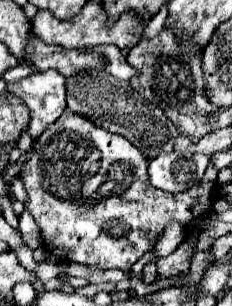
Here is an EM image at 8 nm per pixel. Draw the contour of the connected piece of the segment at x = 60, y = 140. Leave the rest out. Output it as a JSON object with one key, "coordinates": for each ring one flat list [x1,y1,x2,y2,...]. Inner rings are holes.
{"coordinates":[[65,111,53,125,49,125,45,129,45,133,35,141,33,145,33,155,25,161,23,169,21,169,21,181,25,185,25,191,27,191,27,211,33,215,37,227,41,229,41,241,43,245,51,251,51,255,55,255,57,259,61,261,69,261,69,263,79,263,79,265,95,265,95,267,101,267,101,269,131,269,133,263,137,259,141,259,145,253,153,251,153,245,155,241,159,239,159,235,163,233,165,225,169,221,179,221,181,225,193,225,197,219,203,219,211,213,213,209,213,189,215,189,215,183,205,183,205,185,197,185,197,187,191,187,189,191,183,191,183,193,163,193,155,187,149,185,149,173,147,173,147,159,141,155,141,151,129,143,125,137,121,135,115,135,115,133,109,133,105,131,103,127,97,127,95,123,91,123,89,119,77,115,77,113,71,113,71,111]]}

